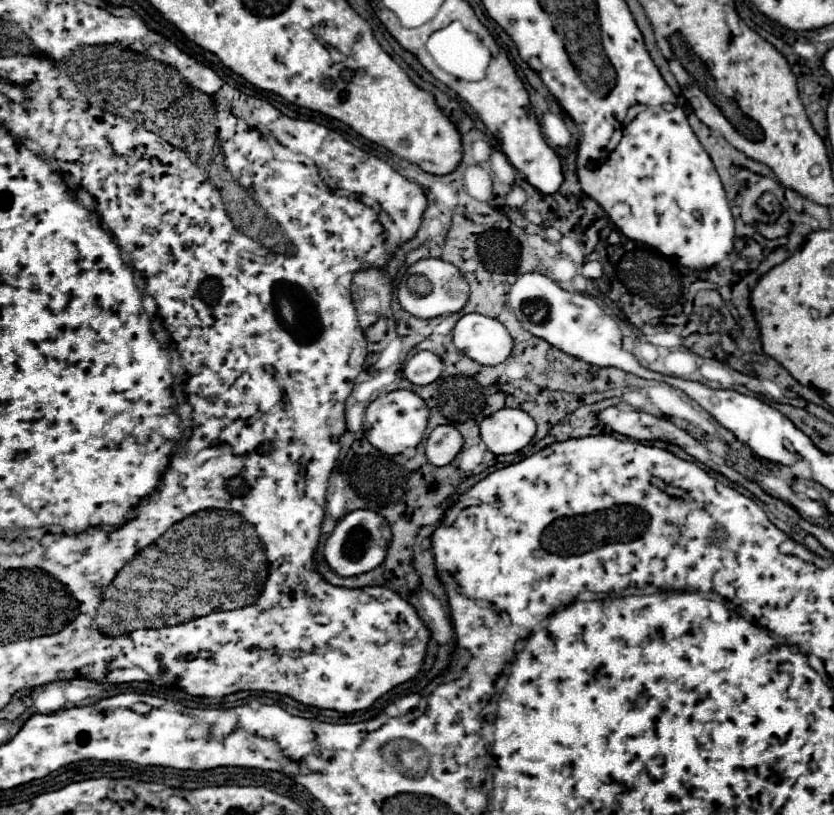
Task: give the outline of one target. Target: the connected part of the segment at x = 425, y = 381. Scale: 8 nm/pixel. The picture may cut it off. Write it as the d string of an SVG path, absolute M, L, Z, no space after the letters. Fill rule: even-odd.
M419 351L407 361L403 373L413 385L429 385L441 375L441 369L443 363L437 355L433 355L431 351Z

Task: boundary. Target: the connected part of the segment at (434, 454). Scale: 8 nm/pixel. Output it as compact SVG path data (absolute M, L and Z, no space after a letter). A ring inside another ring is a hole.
M439 425L431 431L425 443L427 461L435 467L449 465L463 447L463 437L451 425Z

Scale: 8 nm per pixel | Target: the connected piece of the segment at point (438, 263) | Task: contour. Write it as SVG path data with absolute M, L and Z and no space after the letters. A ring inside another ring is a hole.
M429 257L429 259L419 259L405 271L405 277L397 285L397 299L401 307L411 315L419 319L433 319L439 315L461 311L469 299L469 287L455 265L443 259Z

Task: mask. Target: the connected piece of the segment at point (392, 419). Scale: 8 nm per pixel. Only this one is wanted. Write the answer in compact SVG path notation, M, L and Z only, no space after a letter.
M391 391L379 395L365 411L365 437L367 441L387 455L403 453L409 447L417 447L427 427L427 405L413 391Z

